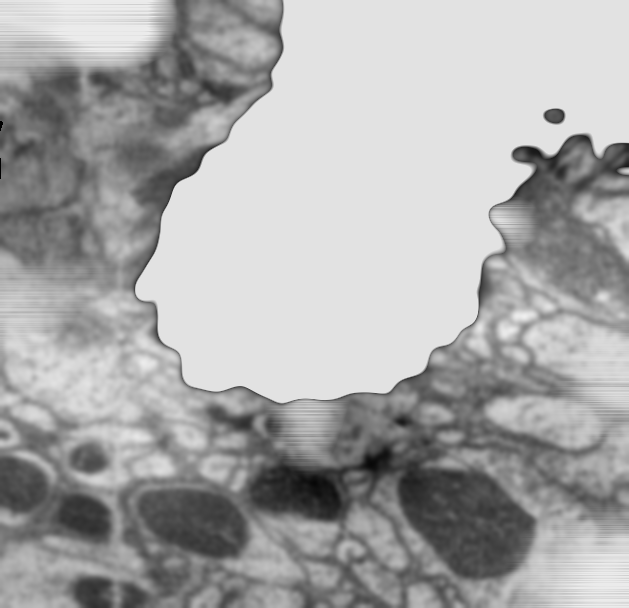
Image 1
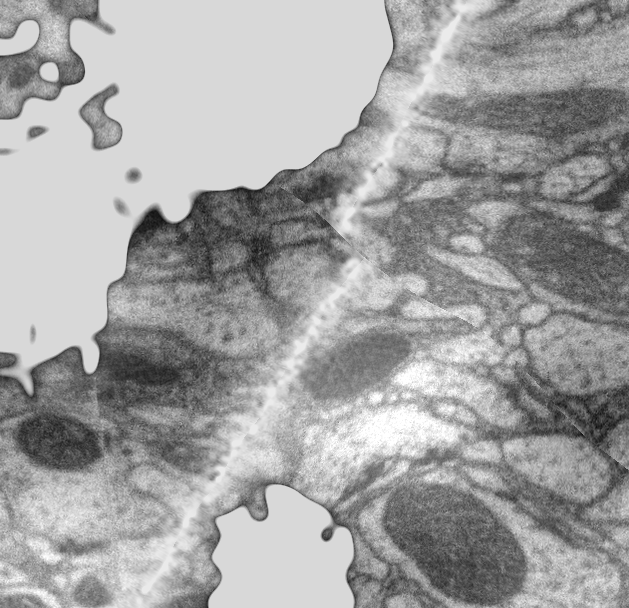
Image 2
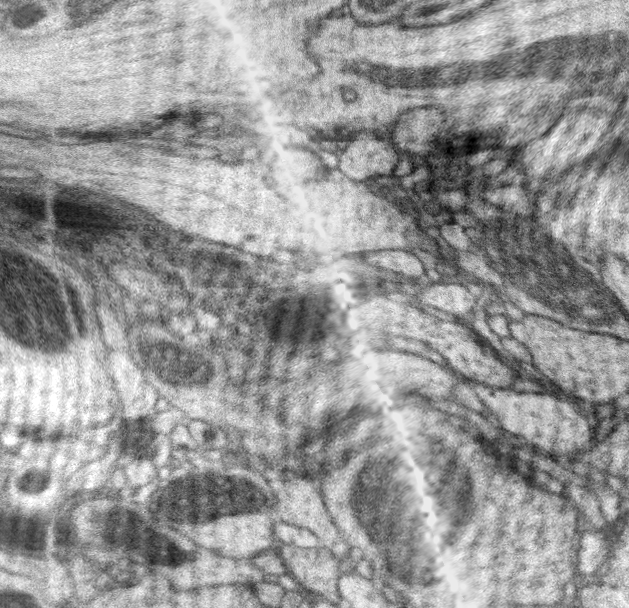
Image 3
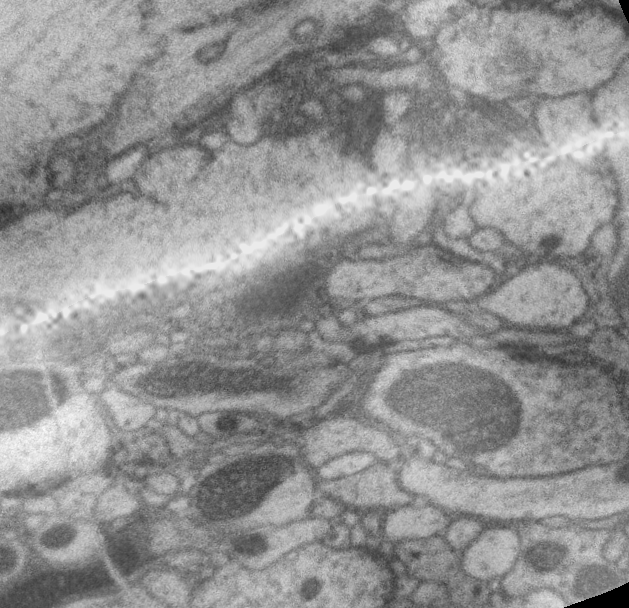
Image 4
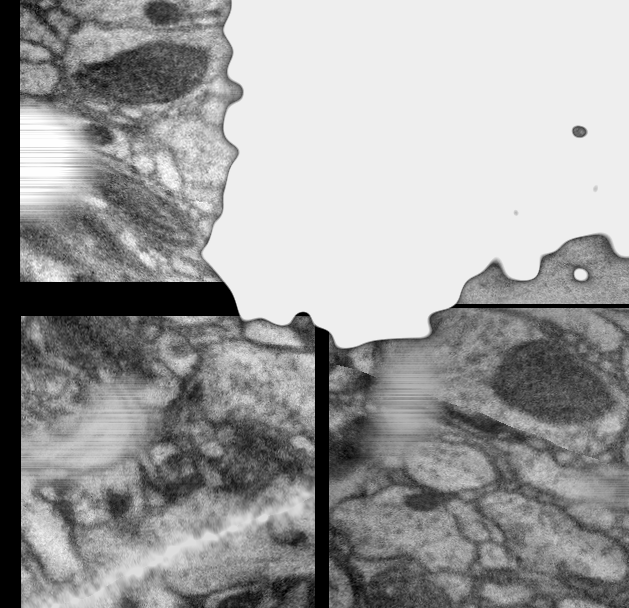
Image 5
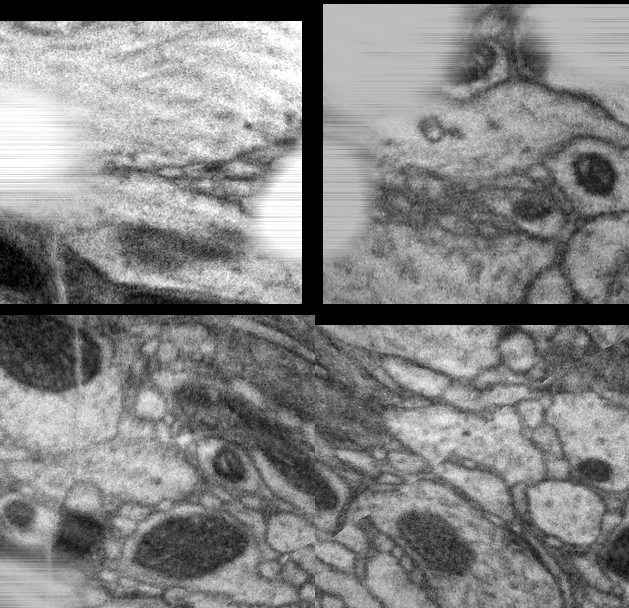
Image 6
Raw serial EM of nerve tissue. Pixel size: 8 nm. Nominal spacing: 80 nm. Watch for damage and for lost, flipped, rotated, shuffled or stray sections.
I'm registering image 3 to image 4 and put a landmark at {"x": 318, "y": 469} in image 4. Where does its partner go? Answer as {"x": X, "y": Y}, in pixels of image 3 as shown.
{"x": 278, "y": 523}

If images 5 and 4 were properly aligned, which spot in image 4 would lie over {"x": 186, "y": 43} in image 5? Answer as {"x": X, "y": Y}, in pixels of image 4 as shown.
{"x": 227, "y": 528}

